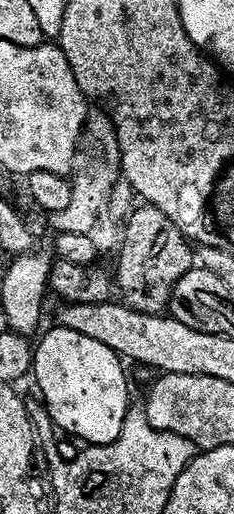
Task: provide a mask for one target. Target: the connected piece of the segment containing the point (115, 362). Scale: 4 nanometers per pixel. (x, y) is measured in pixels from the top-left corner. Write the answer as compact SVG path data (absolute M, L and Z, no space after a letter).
M53 328L41 335L42 343L37 343L34 351L33 381L38 381L41 401L46 407L50 421L59 431L71 434L74 438L90 446L107 446L122 435L126 413L132 408L130 386L126 383L126 370L123 359L112 348L100 344L100 340L91 340L89 336L80 336L80 332Z

